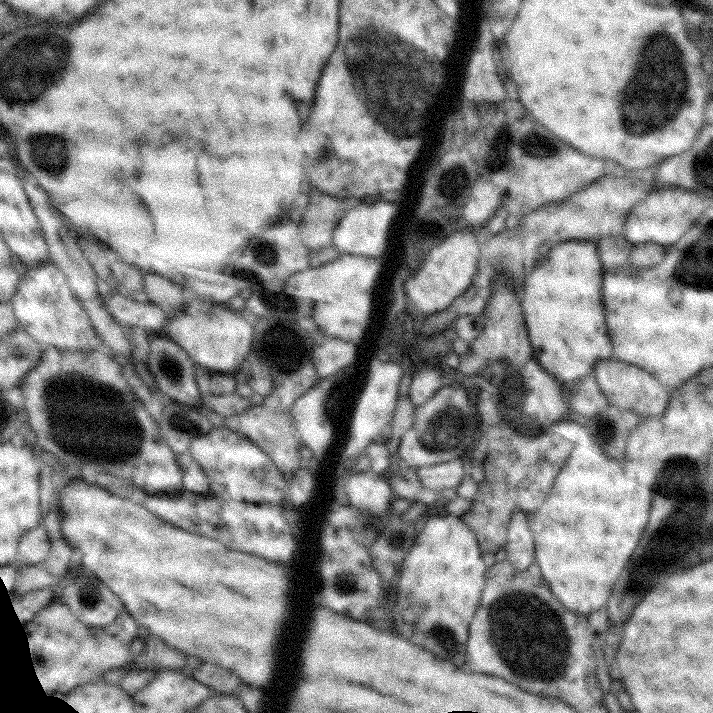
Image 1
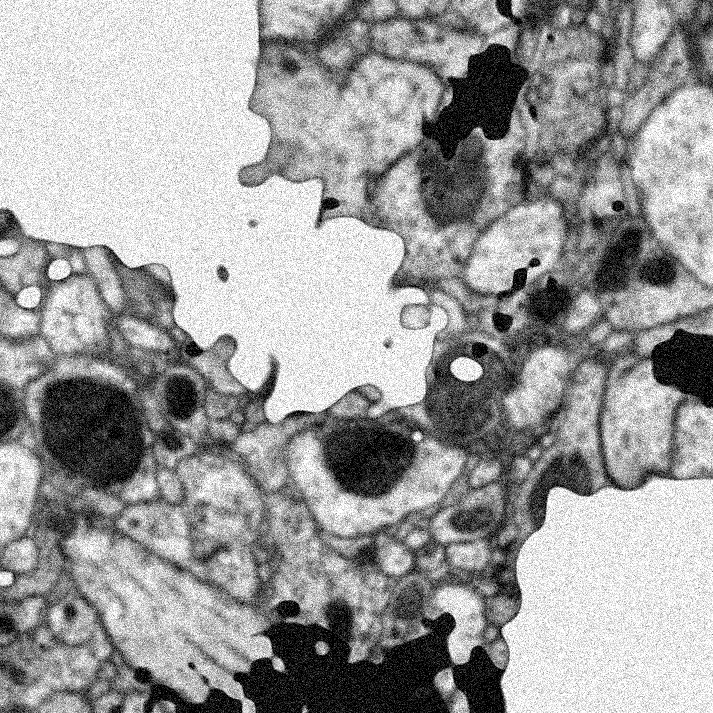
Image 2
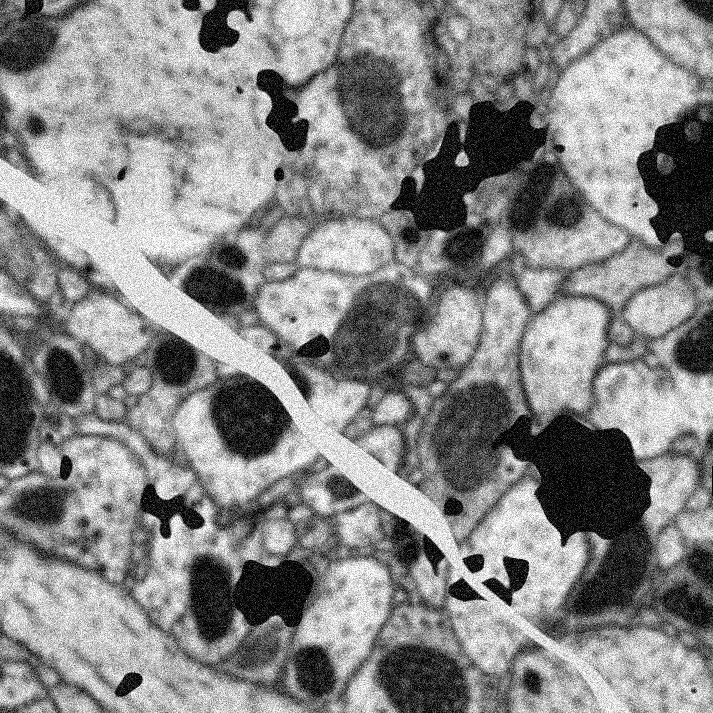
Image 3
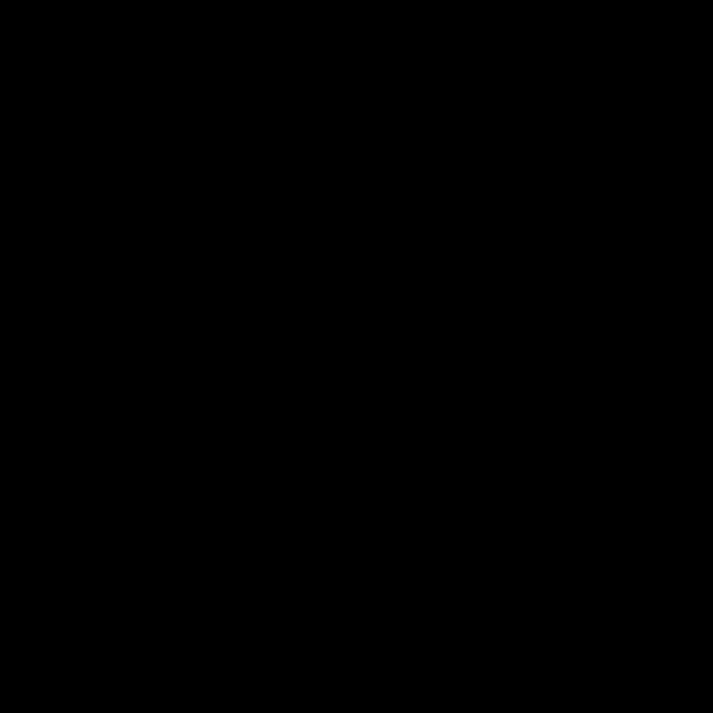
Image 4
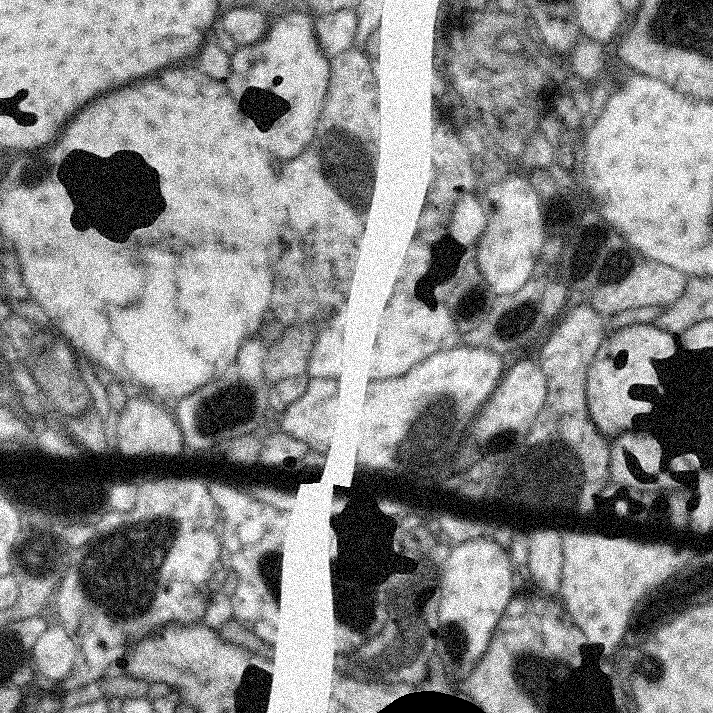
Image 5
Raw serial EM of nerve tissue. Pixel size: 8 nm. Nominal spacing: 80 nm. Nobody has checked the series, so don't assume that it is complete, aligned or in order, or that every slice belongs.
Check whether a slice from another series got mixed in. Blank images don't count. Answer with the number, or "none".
none

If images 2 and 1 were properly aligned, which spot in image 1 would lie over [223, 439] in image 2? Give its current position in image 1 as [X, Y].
[233, 414]

